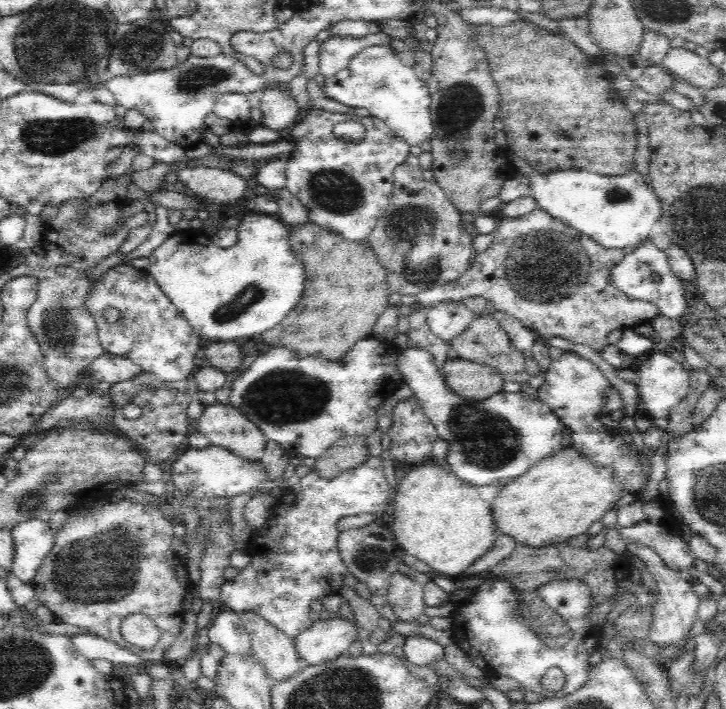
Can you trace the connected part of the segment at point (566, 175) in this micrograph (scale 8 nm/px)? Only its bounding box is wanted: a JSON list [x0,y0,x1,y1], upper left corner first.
[506,150,663,248]

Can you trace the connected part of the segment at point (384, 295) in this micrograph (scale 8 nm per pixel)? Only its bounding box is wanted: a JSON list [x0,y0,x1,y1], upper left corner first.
[260,220,390,359]

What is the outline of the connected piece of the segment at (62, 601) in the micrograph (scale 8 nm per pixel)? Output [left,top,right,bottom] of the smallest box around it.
[31,499,191,662]

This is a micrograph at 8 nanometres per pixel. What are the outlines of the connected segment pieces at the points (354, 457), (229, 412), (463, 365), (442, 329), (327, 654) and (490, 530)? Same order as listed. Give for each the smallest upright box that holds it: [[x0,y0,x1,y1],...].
[[312,436,366,480],[193,400,267,460],[443,358,505,400],[427,302,477,340],[295,611,360,665],[388,460,497,578]]

